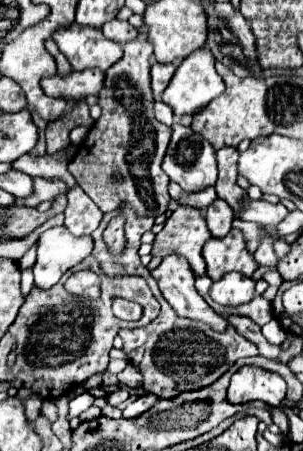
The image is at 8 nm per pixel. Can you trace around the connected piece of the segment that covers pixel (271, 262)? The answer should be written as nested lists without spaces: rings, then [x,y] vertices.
[[[263,232],[263,240],[261,240],[261,244],[259,244],[257,252],[255,252],[255,260],[259,262],[259,266],[277,266],[277,256],[275,256],[275,252],[271,248],[271,240],[273,238]]]

